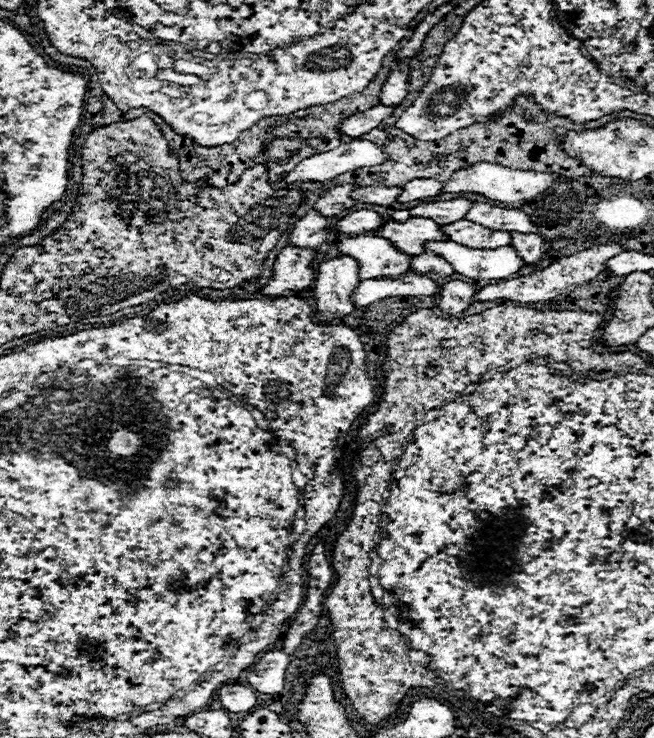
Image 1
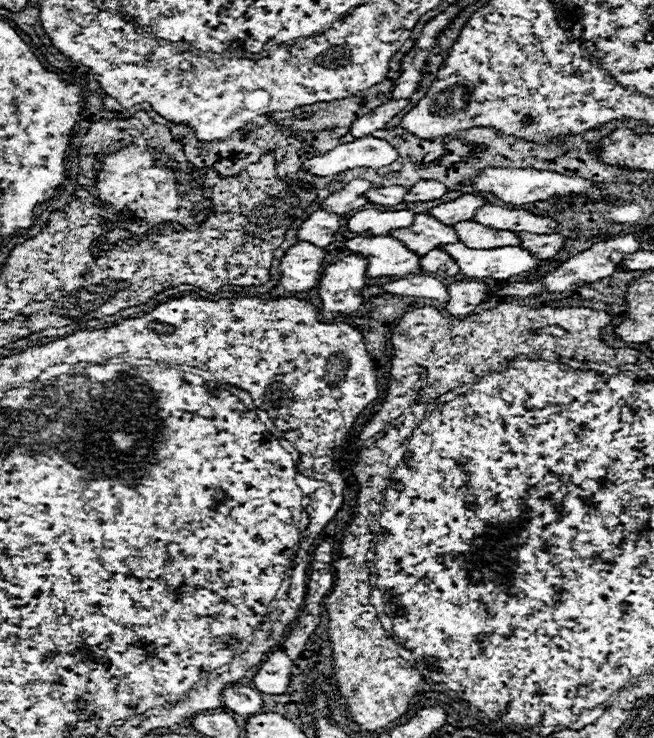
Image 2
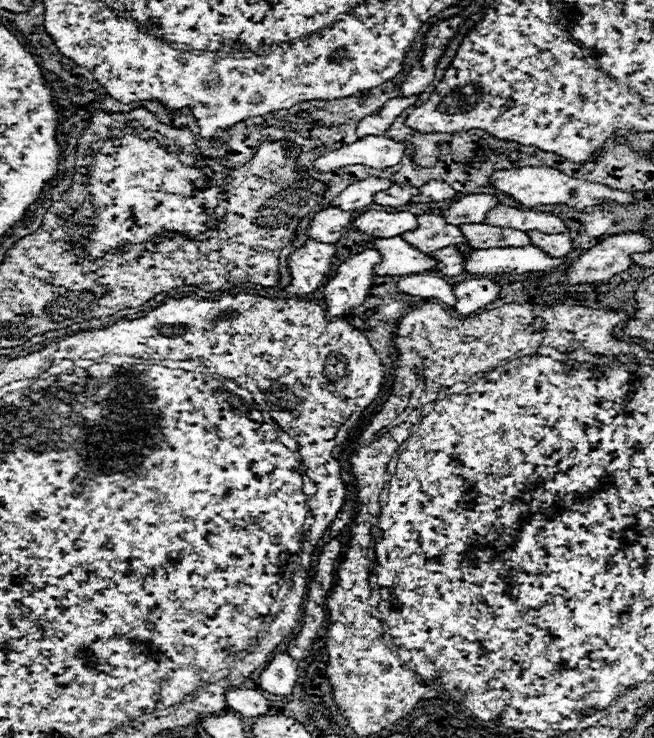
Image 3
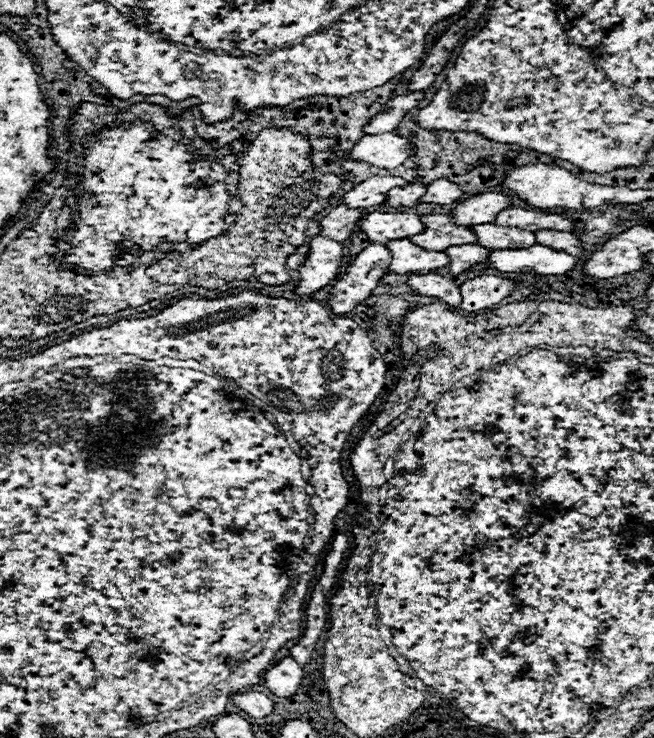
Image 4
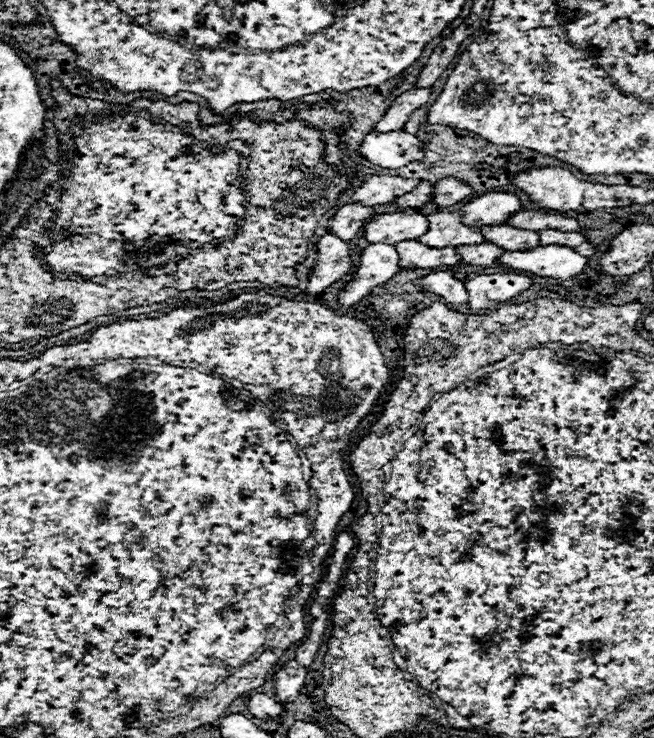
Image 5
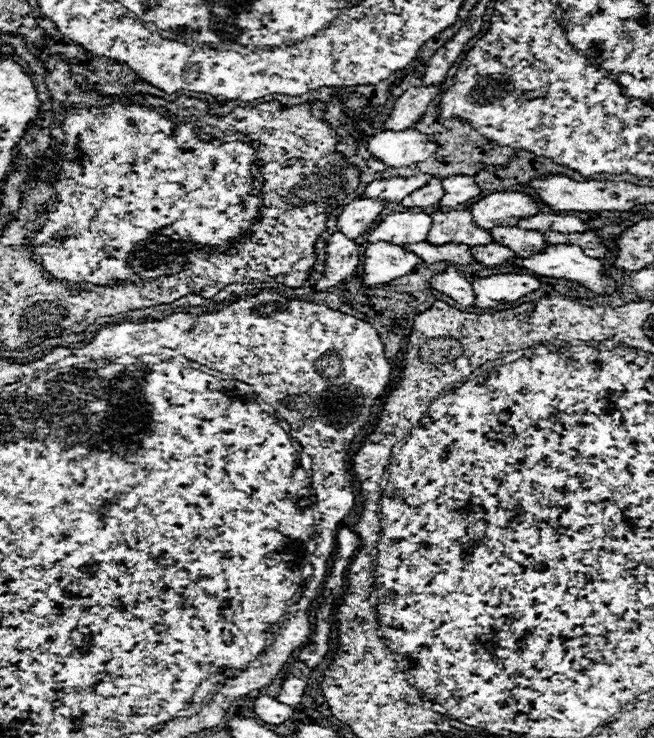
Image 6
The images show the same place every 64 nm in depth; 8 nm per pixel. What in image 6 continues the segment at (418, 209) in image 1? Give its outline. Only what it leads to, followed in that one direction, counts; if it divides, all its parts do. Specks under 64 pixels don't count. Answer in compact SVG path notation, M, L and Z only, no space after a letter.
M494 192L470 206L474 222L482 228L516 226L520 218L540 212L536 200L524 192Z

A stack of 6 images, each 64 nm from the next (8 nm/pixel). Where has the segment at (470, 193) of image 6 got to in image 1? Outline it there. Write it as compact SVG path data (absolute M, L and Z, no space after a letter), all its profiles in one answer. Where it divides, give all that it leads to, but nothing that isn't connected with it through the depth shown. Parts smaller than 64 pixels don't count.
M416 178L402 186L402 194L398 196L398 202L414 202L414 200L426 200L432 196L442 194L442 184L434 178Z

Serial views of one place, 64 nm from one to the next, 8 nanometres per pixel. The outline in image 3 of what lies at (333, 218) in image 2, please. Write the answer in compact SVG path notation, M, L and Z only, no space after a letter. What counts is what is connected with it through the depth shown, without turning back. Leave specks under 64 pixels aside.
M328 208L318 212L312 218L312 226L308 230L308 236L320 242L338 242L346 230L352 228L354 212L344 212L340 208Z

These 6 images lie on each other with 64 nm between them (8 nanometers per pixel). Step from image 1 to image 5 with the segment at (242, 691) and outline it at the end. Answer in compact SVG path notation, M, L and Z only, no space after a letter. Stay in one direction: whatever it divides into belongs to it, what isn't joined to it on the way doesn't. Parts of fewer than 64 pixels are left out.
M254 694L248 702L248 710L260 720L274 720L274 718L280 718L282 704L272 700L266 694Z

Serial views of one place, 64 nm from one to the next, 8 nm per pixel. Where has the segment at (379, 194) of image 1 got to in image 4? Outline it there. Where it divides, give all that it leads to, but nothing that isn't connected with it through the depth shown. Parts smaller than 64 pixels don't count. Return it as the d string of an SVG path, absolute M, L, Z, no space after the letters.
M408 184L406 188L392 188L392 192L388 192L388 206L416 206L420 204L420 196L424 196L424 184Z

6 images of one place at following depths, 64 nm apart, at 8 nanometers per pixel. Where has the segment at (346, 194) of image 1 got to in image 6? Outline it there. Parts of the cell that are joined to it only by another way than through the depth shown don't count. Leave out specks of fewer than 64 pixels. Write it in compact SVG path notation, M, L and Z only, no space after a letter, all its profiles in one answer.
M416 174L410 178L388 178L388 180L374 180L366 186L364 198L384 198L388 202L400 202L408 192L416 192L416 188L422 188L432 180L432 174Z

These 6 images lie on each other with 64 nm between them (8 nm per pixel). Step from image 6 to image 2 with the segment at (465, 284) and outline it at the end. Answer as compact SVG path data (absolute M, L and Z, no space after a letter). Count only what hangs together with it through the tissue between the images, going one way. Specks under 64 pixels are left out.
M408 274L406 278L388 282L384 286L366 286L364 300L376 298L380 294L394 294L394 296L416 296L416 298L432 298L440 302L448 302L448 288L434 276L428 274Z

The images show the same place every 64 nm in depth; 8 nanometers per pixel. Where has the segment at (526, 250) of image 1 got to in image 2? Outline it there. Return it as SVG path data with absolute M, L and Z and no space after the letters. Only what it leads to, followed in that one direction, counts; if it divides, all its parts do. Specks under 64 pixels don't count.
M520 232L520 238L524 248L528 248L530 252L538 254L538 258L544 258L544 260L554 260L564 250L564 242L566 242L562 234Z

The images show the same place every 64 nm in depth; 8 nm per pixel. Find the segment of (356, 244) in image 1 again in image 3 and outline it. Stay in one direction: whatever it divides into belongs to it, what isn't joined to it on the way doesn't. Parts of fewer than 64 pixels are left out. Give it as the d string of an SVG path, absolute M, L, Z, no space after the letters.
M400 236L378 238L366 248L376 248L382 254L382 262L374 268L376 276L408 276L410 272L428 272L436 266L430 254L412 248Z

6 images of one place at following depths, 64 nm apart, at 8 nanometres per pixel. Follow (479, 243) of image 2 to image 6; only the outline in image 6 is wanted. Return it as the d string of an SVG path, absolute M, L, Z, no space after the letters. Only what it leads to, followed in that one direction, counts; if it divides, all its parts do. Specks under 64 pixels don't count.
M498 226L498 228L492 228L490 232L498 244L508 246L520 256L534 256L536 252L542 252L544 248L548 248L544 234L536 230L522 230L518 226Z

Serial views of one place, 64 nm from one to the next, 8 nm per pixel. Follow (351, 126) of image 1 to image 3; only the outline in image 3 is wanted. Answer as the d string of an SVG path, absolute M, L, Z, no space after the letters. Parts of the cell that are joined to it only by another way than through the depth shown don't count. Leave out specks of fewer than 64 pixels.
M398 96L398 98L388 100L388 104L384 104L374 116L366 116L366 118L360 122L356 134L358 134L358 136L370 136L370 134L382 136L382 134L386 134L388 128L394 124L394 120L396 120L406 108L414 106L416 100L418 100L418 96L404 96L404 98Z

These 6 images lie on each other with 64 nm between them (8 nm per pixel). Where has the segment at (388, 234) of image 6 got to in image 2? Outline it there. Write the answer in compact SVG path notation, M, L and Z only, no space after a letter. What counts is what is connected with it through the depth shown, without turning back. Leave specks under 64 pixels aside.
M374 208L358 210L346 222L350 232L370 234L370 236L384 236L396 228L408 228L414 222L414 214L410 210L394 210L394 212L380 212Z

